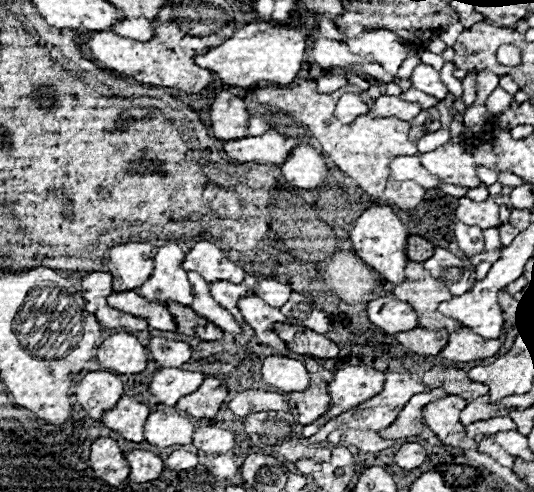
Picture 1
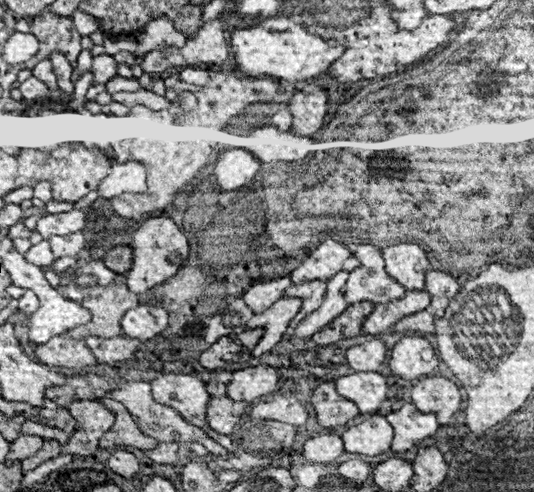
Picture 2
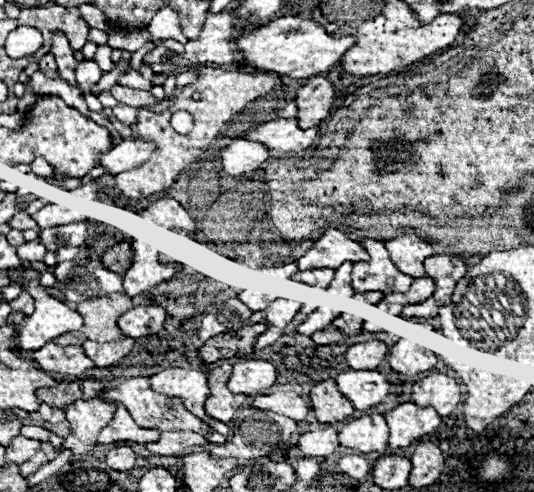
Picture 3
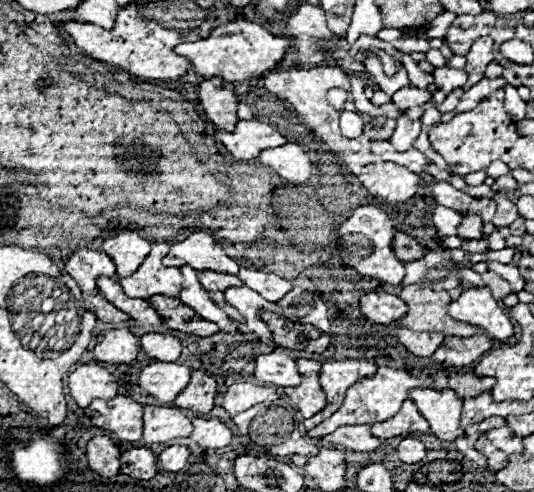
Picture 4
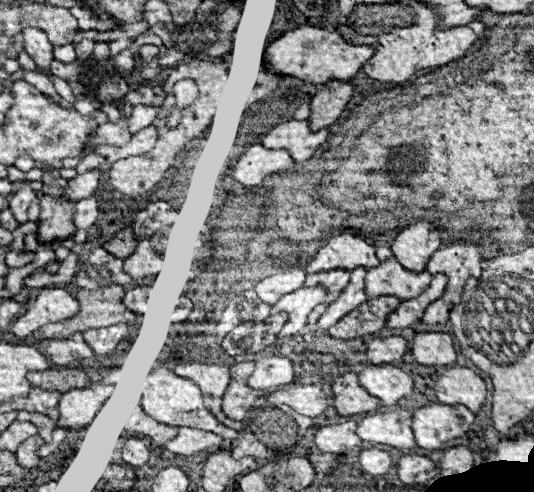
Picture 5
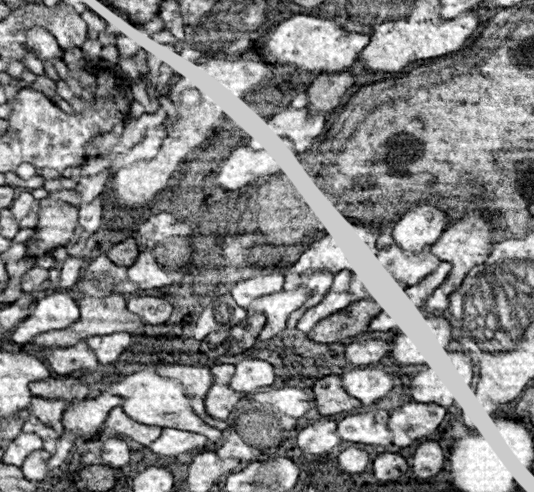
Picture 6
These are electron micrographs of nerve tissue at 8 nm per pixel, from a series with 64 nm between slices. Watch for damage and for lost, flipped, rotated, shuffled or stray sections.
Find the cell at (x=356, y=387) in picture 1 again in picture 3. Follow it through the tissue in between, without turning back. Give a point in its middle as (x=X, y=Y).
(x=190, y=386)

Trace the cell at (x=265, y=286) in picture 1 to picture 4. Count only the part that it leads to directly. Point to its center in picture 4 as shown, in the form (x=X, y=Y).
(x=271, y=288)

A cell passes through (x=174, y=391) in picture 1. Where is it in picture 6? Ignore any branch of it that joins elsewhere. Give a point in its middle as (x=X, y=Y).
(x=370, y=385)

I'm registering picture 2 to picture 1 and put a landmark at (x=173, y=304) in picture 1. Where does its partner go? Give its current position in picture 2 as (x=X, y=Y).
(x=360, y=307)

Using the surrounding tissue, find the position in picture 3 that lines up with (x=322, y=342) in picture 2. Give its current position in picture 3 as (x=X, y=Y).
(x=319, y=342)

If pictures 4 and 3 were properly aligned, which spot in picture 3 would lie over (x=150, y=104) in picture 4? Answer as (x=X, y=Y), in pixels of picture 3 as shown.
(x=386, y=97)

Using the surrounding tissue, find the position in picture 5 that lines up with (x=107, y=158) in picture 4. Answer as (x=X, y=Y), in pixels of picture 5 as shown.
(x=437, y=162)

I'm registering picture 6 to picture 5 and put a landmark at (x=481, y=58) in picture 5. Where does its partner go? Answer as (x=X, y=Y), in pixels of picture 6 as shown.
(x=475, y=53)

